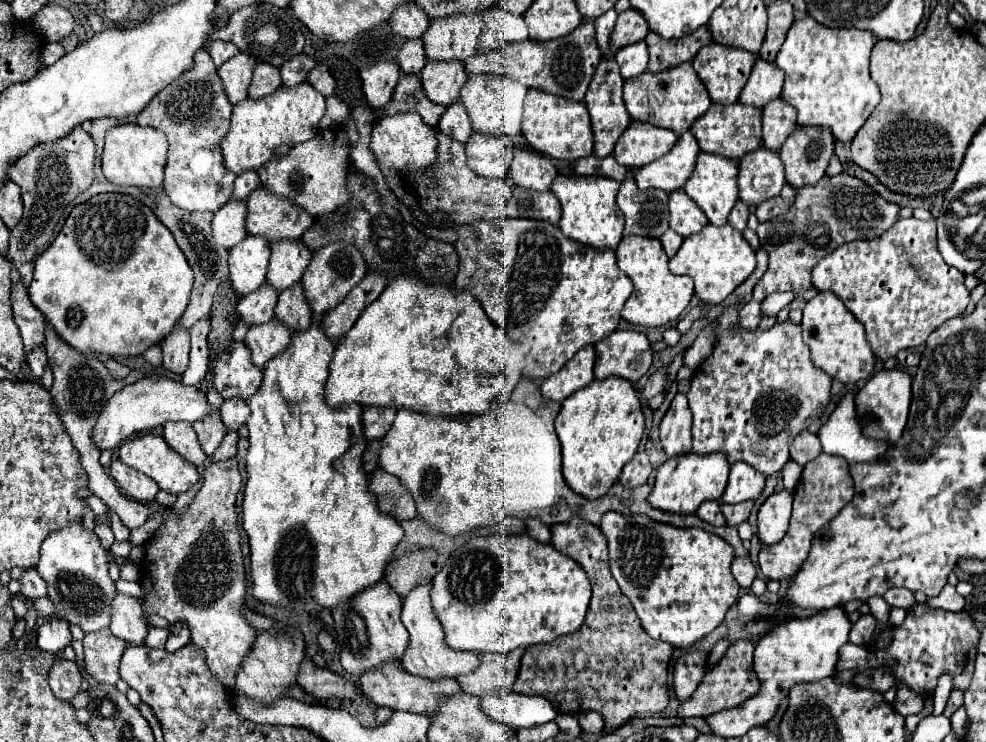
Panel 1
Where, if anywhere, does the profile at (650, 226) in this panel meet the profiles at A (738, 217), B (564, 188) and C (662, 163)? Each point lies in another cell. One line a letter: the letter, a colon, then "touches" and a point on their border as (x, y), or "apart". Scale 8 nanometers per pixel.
A: apart
B: touches (620, 209)
C: touches (650, 187)

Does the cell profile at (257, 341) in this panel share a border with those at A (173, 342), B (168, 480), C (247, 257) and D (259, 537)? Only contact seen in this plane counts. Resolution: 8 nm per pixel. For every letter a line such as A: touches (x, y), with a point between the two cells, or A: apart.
A: apart
B: apart
C: apart
D: touches (279, 352)

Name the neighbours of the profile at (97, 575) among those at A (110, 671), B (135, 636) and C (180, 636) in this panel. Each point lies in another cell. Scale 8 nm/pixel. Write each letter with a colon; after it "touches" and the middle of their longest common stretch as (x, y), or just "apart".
A: touches (97, 630)
B: touches (109, 610)
C: apart

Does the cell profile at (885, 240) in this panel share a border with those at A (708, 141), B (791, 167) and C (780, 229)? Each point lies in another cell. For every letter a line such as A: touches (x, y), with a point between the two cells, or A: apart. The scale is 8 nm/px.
A: apart
B: apart
C: touches (848, 243)

